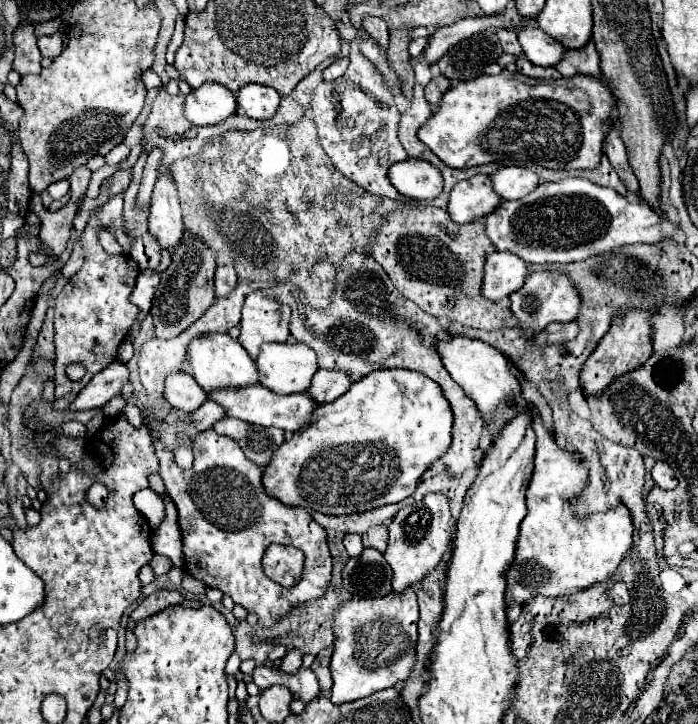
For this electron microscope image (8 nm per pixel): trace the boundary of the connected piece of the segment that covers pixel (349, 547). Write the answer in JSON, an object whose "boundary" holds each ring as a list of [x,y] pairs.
{"boundary":[[[356,533],[346,535],[346,537],[344,537],[344,547],[346,547],[346,551],[348,551],[350,557],[358,557],[358,555],[362,553],[362,549],[364,549],[364,545],[362,545],[362,537],[356,535]]]}

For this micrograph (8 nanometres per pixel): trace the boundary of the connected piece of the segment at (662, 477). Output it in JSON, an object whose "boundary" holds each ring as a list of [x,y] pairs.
{"boundary":[[[658,461],[658,463],[654,465],[654,469],[652,469],[652,479],[654,479],[656,485],[662,487],[662,489],[674,489],[676,483],[678,483],[672,467],[668,467],[668,465],[662,463],[662,461]]]}

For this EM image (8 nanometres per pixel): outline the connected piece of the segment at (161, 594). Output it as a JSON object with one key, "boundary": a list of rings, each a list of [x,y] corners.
{"boundary":[[[154,591],[152,595],[148,595],[148,597],[136,607],[136,611],[132,611],[130,619],[132,619],[134,623],[144,621],[146,617],[152,617],[152,615],[158,613],[158,611],[164,611],[166,607],[180,605],[182,601],[184,601],[184,597],[182,597],[180,591]]]}

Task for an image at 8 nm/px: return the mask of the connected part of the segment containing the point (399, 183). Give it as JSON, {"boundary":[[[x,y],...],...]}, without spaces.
{"boundary":[[[406,159],[388,169],[390,183],[410,199],[434,199],[442,193],[442,173],[428,161]]]}

